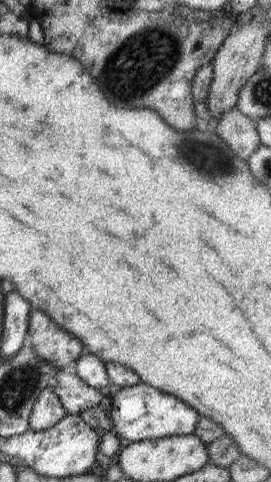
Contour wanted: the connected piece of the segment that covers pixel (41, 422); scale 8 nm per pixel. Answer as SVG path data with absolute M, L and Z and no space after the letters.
M52 379L52 384L46 387L34 402L29 417L30 430L50 429L67 416L61 401L57 399L57 395L52 391L52 386L55 383L56 380Z

